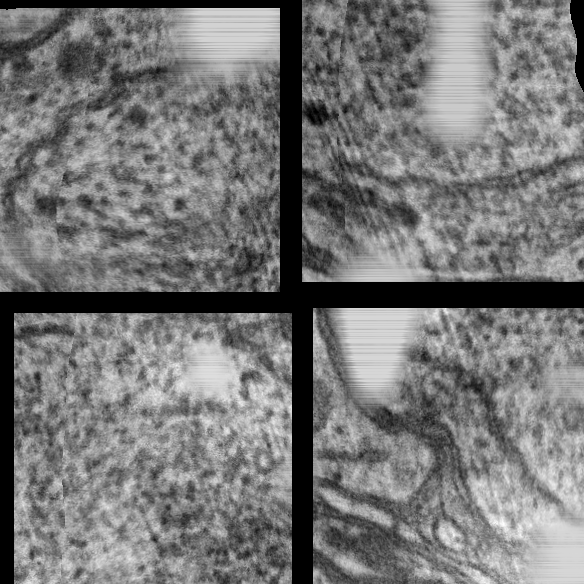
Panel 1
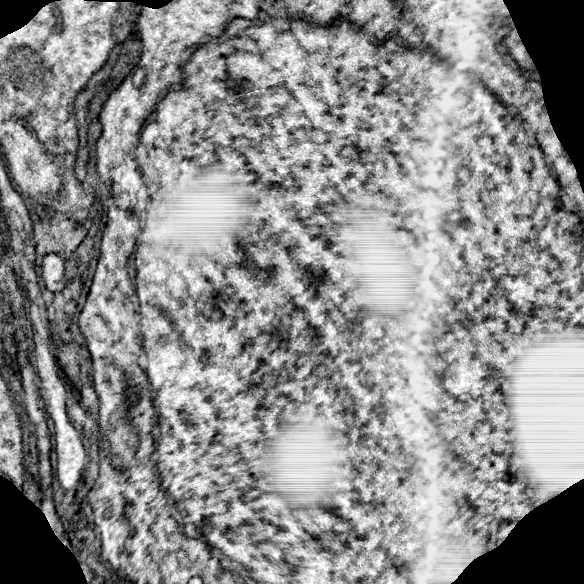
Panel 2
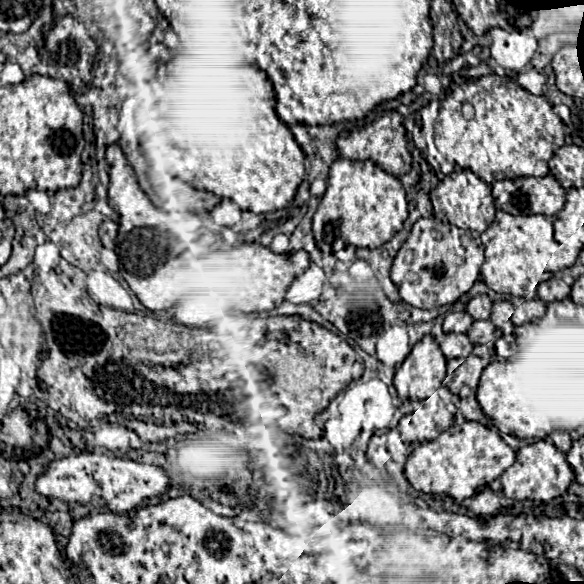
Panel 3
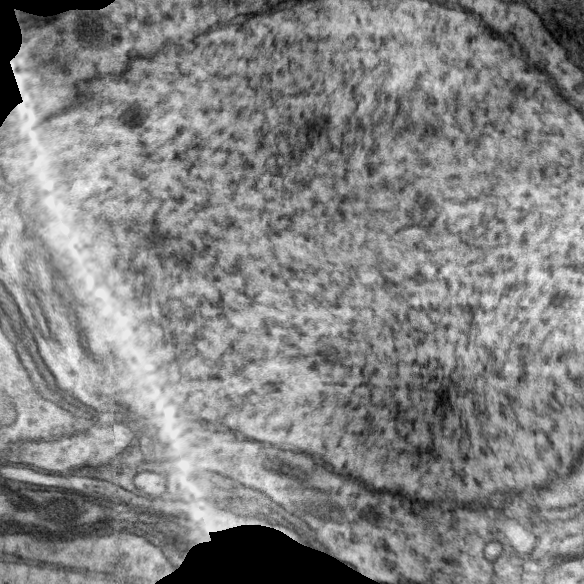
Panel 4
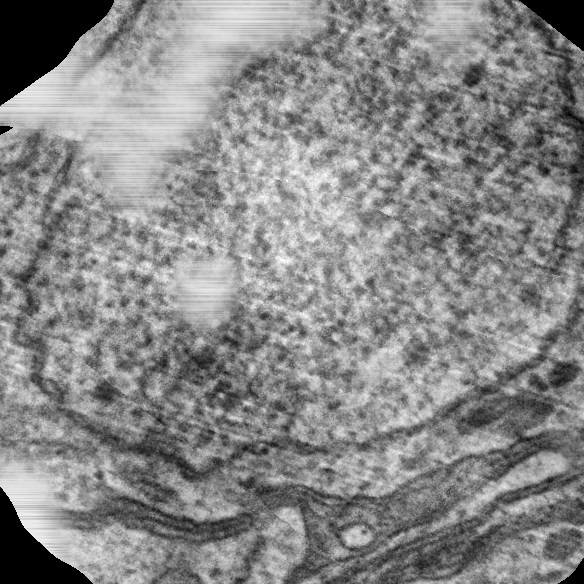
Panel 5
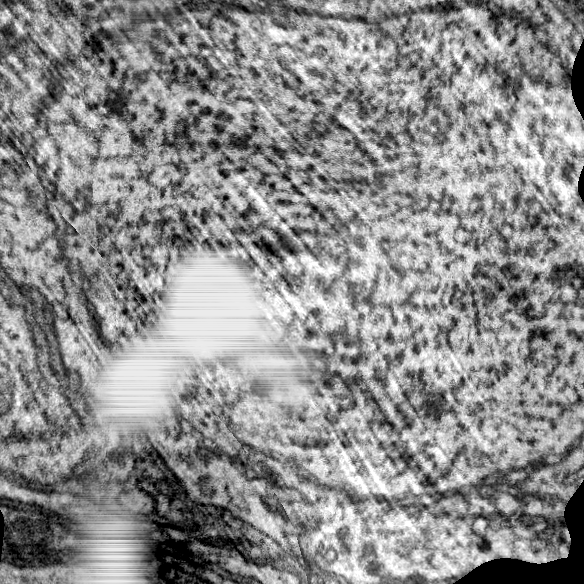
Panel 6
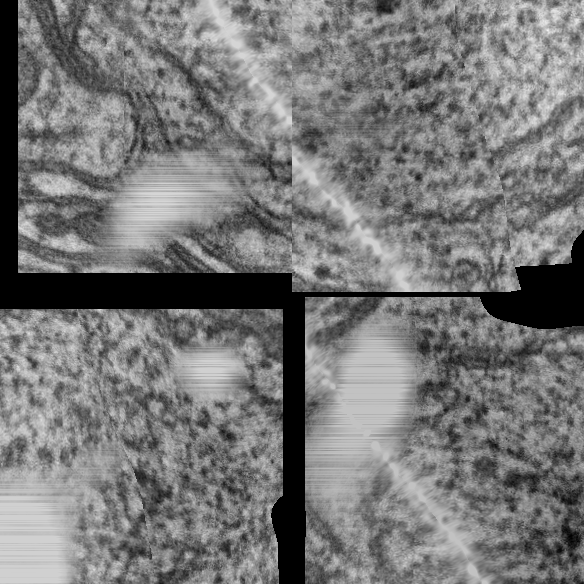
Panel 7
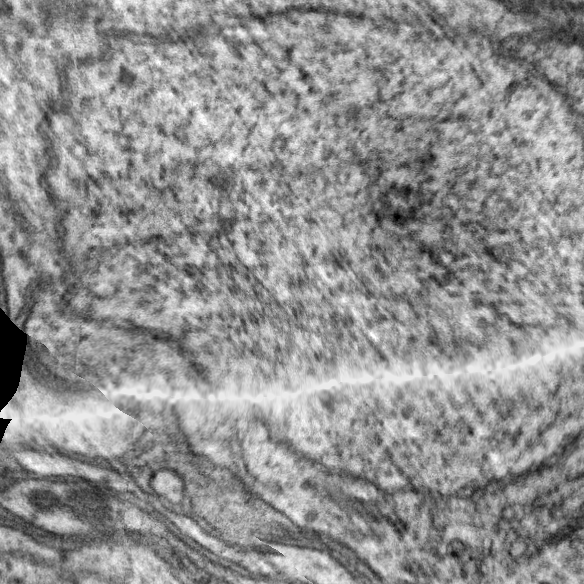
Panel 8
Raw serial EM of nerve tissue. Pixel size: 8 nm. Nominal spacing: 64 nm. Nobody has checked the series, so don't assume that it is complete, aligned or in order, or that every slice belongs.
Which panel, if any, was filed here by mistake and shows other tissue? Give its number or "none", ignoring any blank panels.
3

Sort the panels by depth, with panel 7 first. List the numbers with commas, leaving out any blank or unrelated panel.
7, 8, 1, 5, 4, 6, 2

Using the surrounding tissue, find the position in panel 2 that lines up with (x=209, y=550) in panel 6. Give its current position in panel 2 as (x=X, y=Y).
(x=47, y=365)

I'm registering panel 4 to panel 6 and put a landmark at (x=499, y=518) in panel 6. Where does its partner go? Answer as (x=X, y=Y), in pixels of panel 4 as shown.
(x=509, y=548)

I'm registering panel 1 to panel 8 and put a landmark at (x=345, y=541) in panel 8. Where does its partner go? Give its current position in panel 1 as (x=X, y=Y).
(x=351, y=234)

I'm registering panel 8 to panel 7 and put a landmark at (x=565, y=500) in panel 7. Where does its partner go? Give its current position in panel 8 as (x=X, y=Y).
(x=218, y=187)

